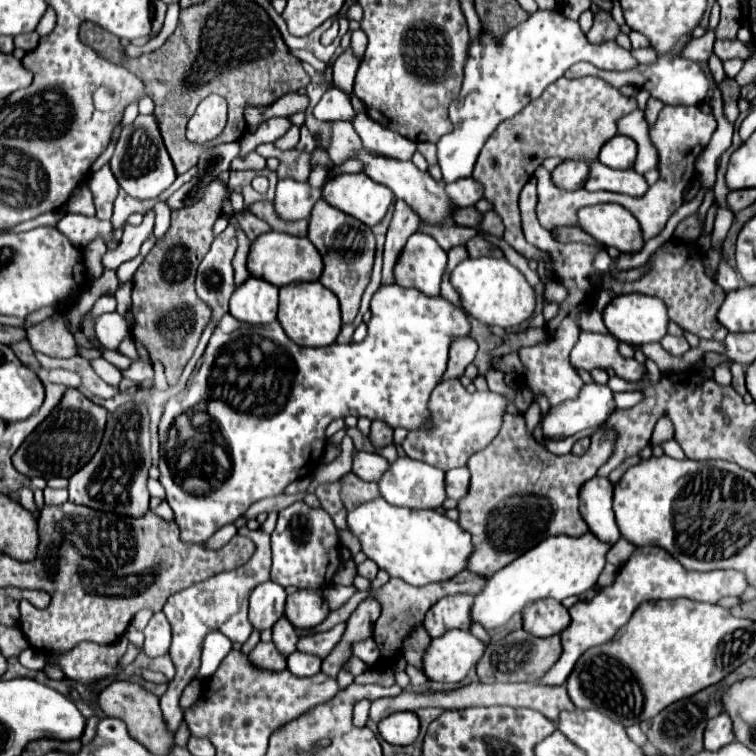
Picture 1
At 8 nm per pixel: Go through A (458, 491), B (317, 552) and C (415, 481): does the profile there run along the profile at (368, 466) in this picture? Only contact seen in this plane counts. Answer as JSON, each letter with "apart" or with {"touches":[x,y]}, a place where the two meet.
{"A":"apart","B":"apart","C":{"touches":[383,473]}}

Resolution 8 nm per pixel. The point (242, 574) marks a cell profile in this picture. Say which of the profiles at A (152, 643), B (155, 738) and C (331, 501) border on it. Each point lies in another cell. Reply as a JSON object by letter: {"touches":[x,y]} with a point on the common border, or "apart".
{"A":{"touches":[170,629]},"B":{"touches":[164,718]},"C":"apart"}

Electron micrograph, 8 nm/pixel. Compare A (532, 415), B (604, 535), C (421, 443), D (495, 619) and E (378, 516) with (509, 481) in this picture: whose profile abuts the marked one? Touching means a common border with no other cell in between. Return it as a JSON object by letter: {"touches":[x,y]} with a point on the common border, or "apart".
{"A":{"touches":[525,426]},"B":{"touches":[579,502]},"C":{"touches":[490,440]},"D":{"touches":[535,546]},"E":{"touches":[471,541]}}

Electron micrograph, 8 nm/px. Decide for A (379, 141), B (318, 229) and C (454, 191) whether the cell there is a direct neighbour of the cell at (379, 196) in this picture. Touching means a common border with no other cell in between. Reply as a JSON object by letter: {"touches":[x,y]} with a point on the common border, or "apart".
{"A":"apart","B":{"touches":[344,212]},"C":"apart"}

